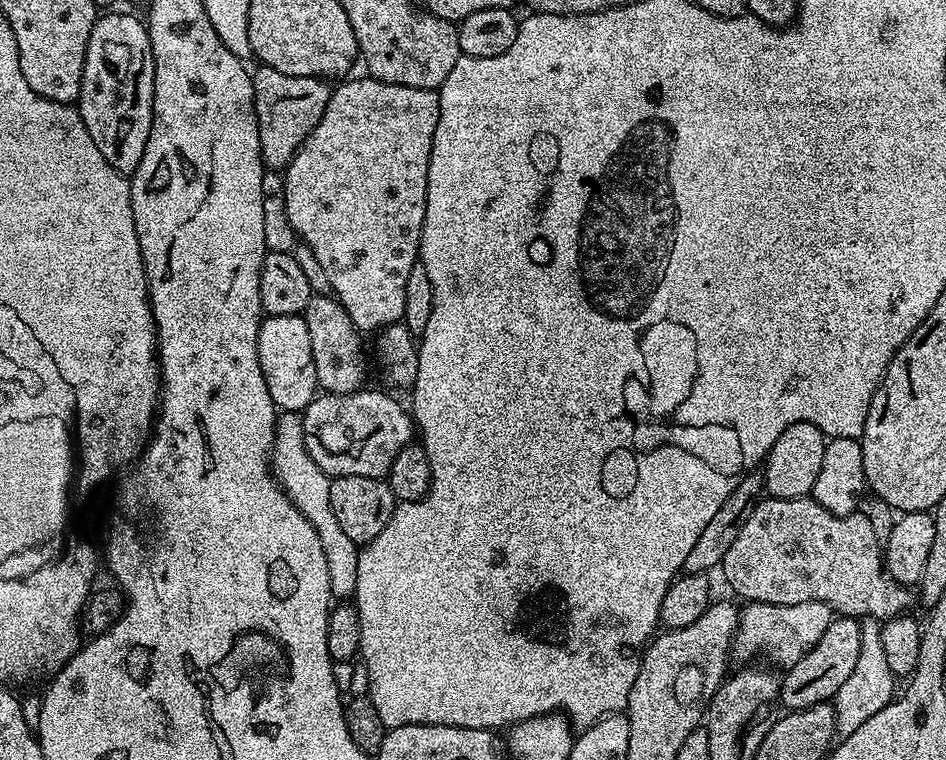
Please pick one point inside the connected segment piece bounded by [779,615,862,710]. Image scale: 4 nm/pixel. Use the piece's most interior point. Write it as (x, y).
(814, 679)

